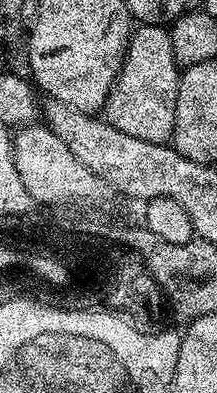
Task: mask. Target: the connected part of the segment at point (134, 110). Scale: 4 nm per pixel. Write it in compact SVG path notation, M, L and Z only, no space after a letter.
M154 25L154 43L150 47L154 51L146 51L144 43L144 73L124 73L118 70L104 101L102 116L118 131L132 135L140 142L165 144L170 139L174 127L174 111L178 99L178 87L182 76L180 67L176 64L173 53L171 32L163 26Z

